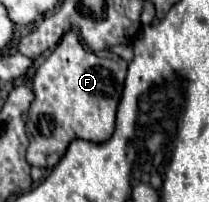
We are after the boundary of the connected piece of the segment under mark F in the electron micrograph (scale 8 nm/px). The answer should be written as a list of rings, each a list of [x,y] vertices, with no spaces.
[[[69,31],[33,77],[35,99],[27,117],[29,165],[51,171],[75,137],[95,143],[107,141],[115,129],[115,111],[125,75],[127,61],[97,57],[81,45],[77,33]]]

